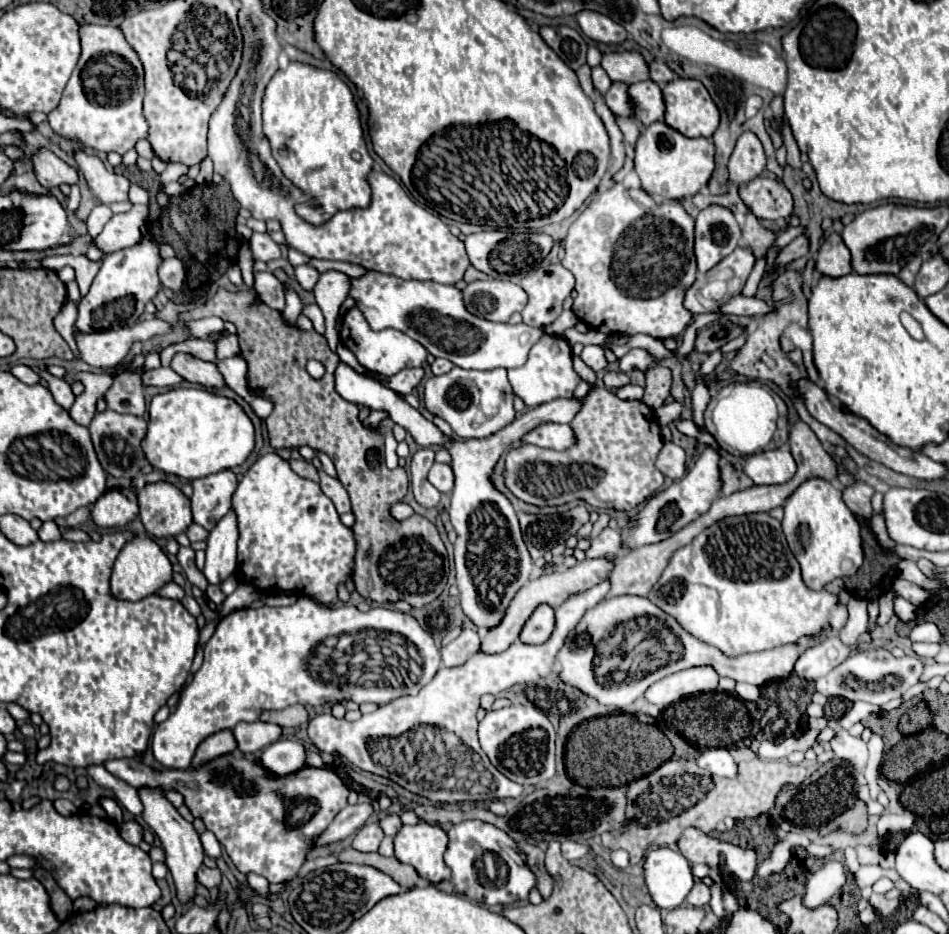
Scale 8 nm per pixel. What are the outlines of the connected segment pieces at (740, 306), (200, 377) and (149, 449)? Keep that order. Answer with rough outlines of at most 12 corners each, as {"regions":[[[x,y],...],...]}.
{"regions":[[[745,295],[719,307],[723,315],[765,315],[769,303]],[[177,353],[171,369],[189,383],[227,387],[217,363]],[[153,397],[141,449],[193,481],[241,465],[253,423],[235,401]]]}

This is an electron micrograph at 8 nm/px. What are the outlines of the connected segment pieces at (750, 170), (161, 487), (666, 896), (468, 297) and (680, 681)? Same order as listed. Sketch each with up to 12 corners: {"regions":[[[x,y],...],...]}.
{"regions":[[[743,133],[729,159],[733,183],[751,181],[765,169],[759,137]],[[171,483],[137,497],[151,537],[175,537],[193,523],[191,501]],[[675,849],[645,857],[645,881],[659,909],[677,909],[695,885]],[[473,281],[465,309],[489,321],[509,321],[527,303],[509,281]],[[691,667],[653,683],[645,699],[661,709],[715,691],[713,667]]]}

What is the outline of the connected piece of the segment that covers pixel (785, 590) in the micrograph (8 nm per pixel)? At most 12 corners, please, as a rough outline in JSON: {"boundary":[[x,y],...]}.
{"boundary":[[769,513],[725,517],[649,599],[743,655],[847,609],[813,591]]}

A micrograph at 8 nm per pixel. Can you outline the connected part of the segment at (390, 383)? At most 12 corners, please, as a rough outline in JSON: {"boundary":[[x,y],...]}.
{"boundary":[[401,369],[397,375],[377,379],[397,393],[411,393],[423,369]]}

